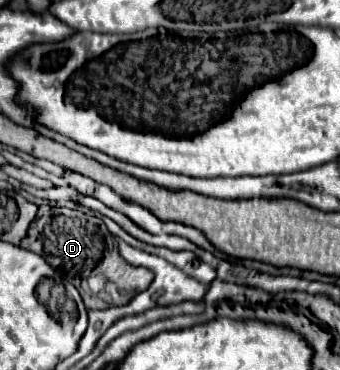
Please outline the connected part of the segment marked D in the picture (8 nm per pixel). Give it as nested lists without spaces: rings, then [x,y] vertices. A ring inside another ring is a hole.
[[[41,205],[35,221],[29,225],[27,237],[19,243],[19,247],[39,253],[55,271],[63,273],[63,277],[67,277],[79,289],[79,295],[89,311],[123,305],[133,295],[147,289],[153,281],[153,273],[149,269],[131,267],[119,257],[117,241],[99,217],[85,215],[81,211]],[[117,277],[121,279],[117,281]],[[123,277],[137,277],[135,287],[123,281]]]

